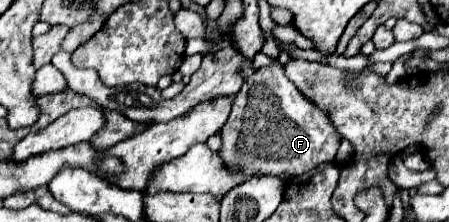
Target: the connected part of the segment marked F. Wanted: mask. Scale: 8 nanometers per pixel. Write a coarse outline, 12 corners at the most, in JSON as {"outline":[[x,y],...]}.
{"outline":[[278,60],[244,80],[220,136],[252,176],[332,162],[332,122]]}

